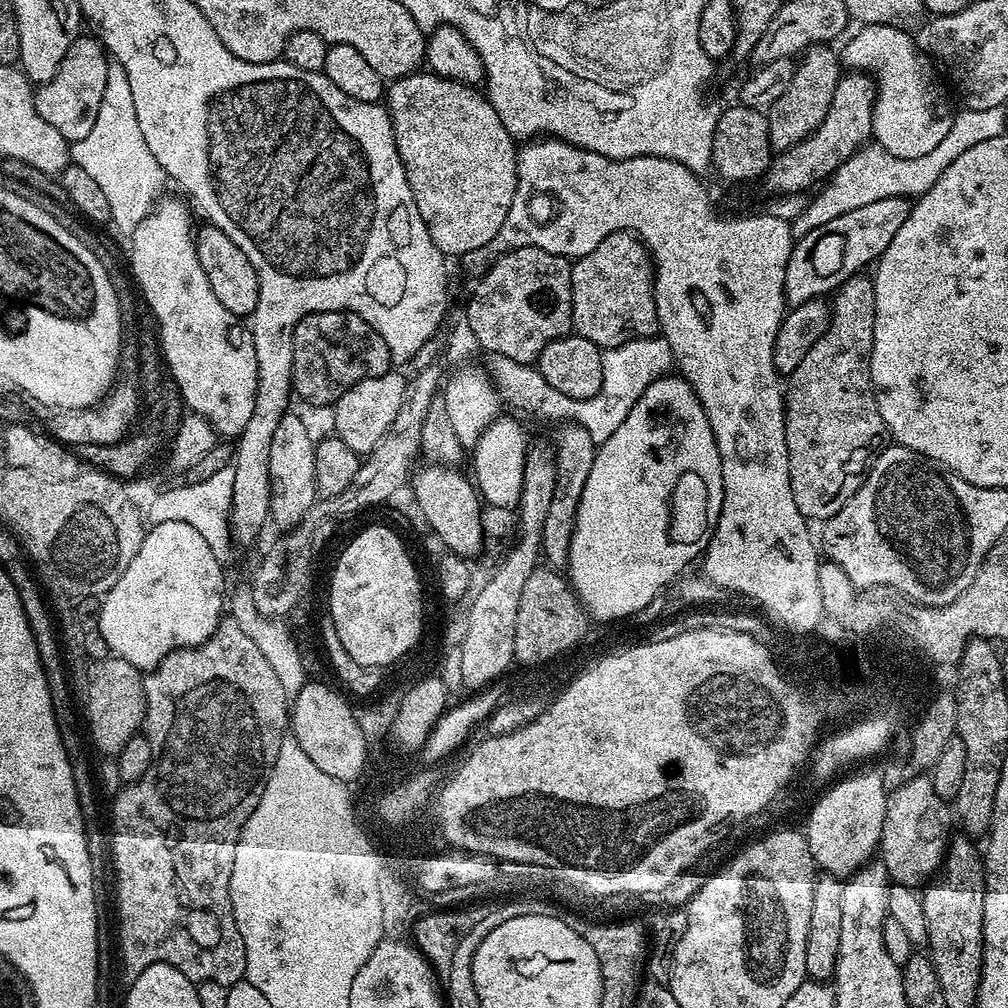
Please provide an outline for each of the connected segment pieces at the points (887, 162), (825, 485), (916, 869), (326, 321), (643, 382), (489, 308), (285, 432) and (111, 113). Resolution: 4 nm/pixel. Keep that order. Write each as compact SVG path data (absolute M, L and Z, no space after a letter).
M991 108L990 110L961 109L953 115L953 122L946 137L940 141L936 148L928 154L917 158L896 158L877 144L867 145L861 148L850 159L843 163L825 183L826 187L818 204L818 210L806 208L802 215L796 216L791 223L792 235L800 239L818 226L825 225L833 218L852 210L861 209L862 206L872 202L881 201L882 198L903 196L916 198L924 193L938 180L946 167L954 162L960 154L964 154L971 146L979 142L989 141L990 138L998 137L1005 133L1006 114L1004 108Z
M852 276L830 300L828 329L787 377L784 434L794 502L809 521L828 521L860 489L874 457L889 443L888 427L876 401L870 358L876 295L873 277Z
M918 775L892 790L886 806L886 818L882 822L882 838L878 849L879 859L883 860L889 877L895 883L905 884L915 890L927 885L941 871L950 843L948 831L952 824L954 828L949 801L938 798L927 775Z
M312 312L292 331L292 391L308 404L335 405L358 382L389 371L386 342L353 312Z
M663 335L647 336L645 340L631 340L617 348L606 348L602 352L602 386L598 394L579 401L574 416L579 427L590 434L594 442L602 442L626 422L626 414L642 398L646 386L660 380L673 371L674 361L668 341Z
M534 247L513 248L493 260L492 269L468 300L468 325L484 352L532 364L539 361L547 344L573 331L573 261Z
M285 414L282 422L278 422L278 430L274 430L274 439L270 441L270 510L271 523L277 524L280 530L294 527L310 506L318 499L314 482L314 454L316 444L304 425L300 416Z
M121 64L108 65L102 100L98 106L98 118L94 118L94 130L86 138L75 141L70 148L71 163L86 170L103 193L110 205L111 223L117 224L124 234L138 227L154 207L154 201L166 185L162 166L150 154L146 138L138 126L134 114L134 98L130 94L130 82Z

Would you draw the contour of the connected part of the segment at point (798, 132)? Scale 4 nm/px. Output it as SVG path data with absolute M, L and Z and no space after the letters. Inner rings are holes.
M827 43L815 44L805 49L799 57L794 78L790 86L766 110L768 117L768 133L773 153L784 152L805 138L826 118L830 110L830 101L834 98L834 90L842 75L841 60L837 49Z

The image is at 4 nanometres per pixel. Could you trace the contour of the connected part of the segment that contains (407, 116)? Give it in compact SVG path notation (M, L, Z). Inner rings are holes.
M417 70L411 76L401 76L386 88L386 107L392 120L392 134L400 161L410 182L418 214L430 230L434 246L445 257L463 258L467 252L487 249L488 243L502 230L510 202L516 189L516 157L518 144L508 133L502 118L494 110L487 95L476 93L475 87L447 80L428 70Z

